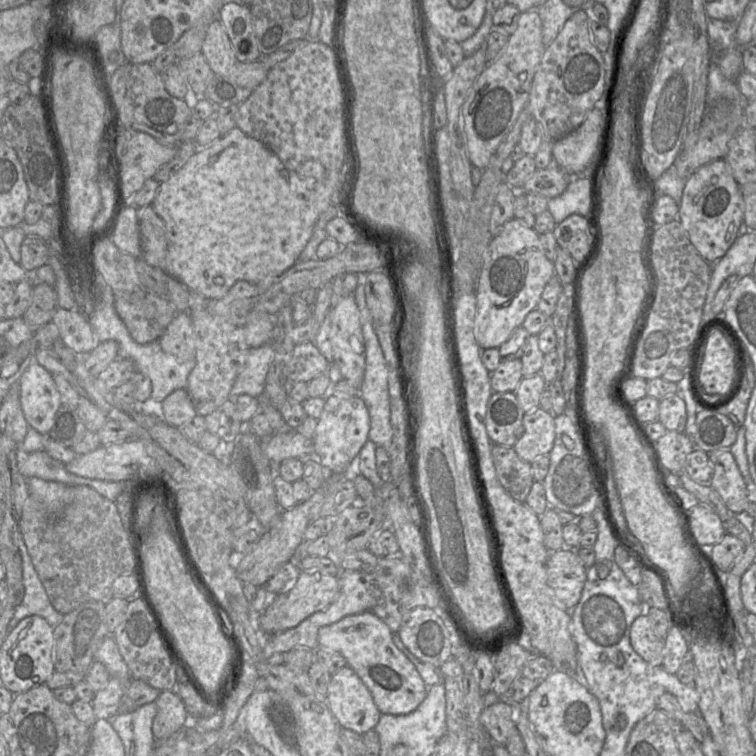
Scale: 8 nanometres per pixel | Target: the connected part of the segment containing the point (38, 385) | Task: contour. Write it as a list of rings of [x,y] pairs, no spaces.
[[[34,360],[18,380],[18,385],[20,404],[28,426],[48,435],[62,405],[52,374]]]

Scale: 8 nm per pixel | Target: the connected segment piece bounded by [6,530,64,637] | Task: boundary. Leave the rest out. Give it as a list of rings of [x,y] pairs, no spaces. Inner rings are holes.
[[[20,530],[14,532],[13,543],[19,549],[22,558],[22,576],[25,594],[21,604],[8,624],[6,637],[22,619],[31,615],[44,618],[54,629],[62,622],[64,615],[56,611],[50,603],[44,586],[32,564]]]

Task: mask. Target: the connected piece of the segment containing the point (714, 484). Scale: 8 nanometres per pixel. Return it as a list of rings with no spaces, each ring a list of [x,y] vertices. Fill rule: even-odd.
[[[717,449],[708,454],[713,465],[710,487],[716,491],[732,515],[746,511],[749,503],[747,486],[730,449]]]

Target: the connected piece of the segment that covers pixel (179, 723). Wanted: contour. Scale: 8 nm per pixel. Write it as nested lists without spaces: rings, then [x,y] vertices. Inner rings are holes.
[[[173,690],[160,691],[155,700],[157,713],[152,722],[152,733],[157,741],[164,741],[188,724],[184,703]]]

